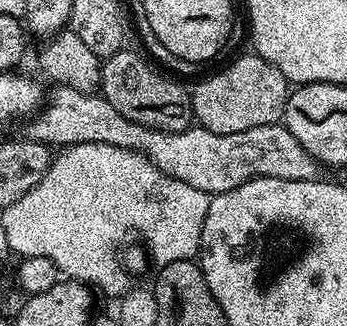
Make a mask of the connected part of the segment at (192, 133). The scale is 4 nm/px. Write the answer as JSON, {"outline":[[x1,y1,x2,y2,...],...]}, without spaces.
{"outline":[[56,85,55,91,50,91,45,105,38,111,37,116,32,117,26,123,26,137,35,142,43,142,52,148,66,148,77,144,93,144,104,142,105,144,117,144,119,148,129,148,138,154,146,156,150,162,161,172,173,176,177,180,185,180,192,188,201,188,201,192,212,196,221,192,229,192,241,184,245,184,254,178,280,178,281,180,309,180,316,181,320,177,321,163,317,161,305,148,301,148,301,140,293,136,287,127,282,124,274,126,262,126,261,128,249,128,245,132,233,132,232,134,218,134,209,132,204,126,192,125,181,132,165,132,145,128,145,124,137,124,133,120,125,120,109,100,105,100,102,93,88,92]]}

